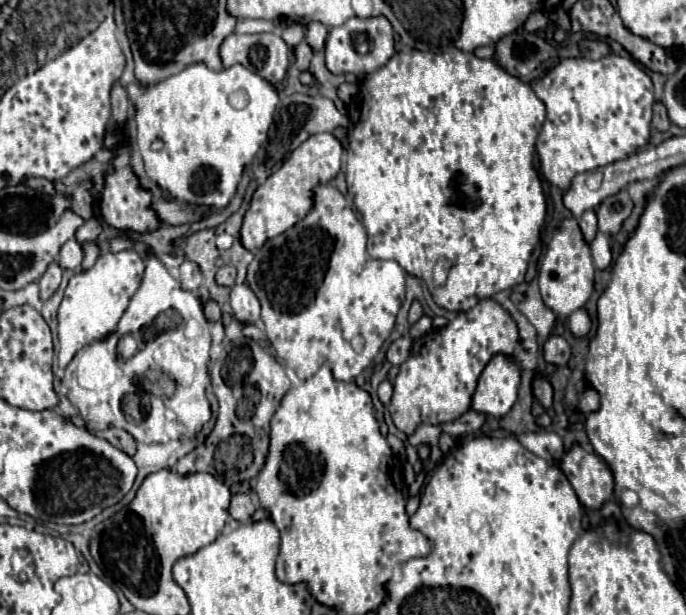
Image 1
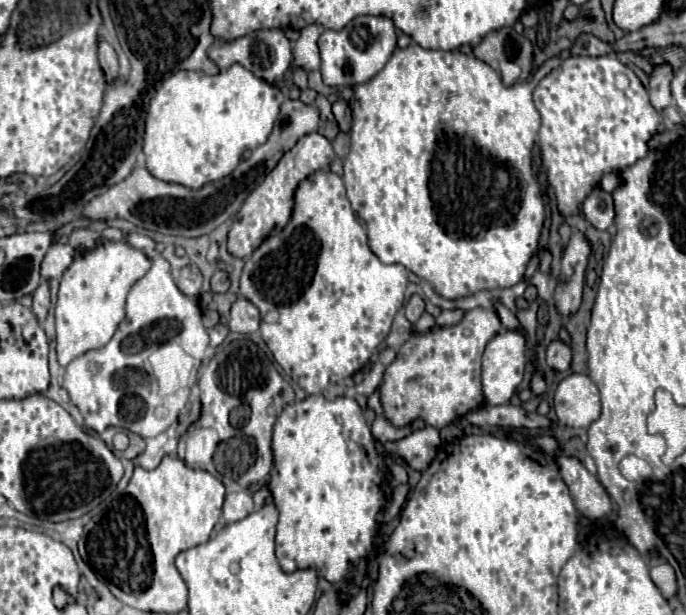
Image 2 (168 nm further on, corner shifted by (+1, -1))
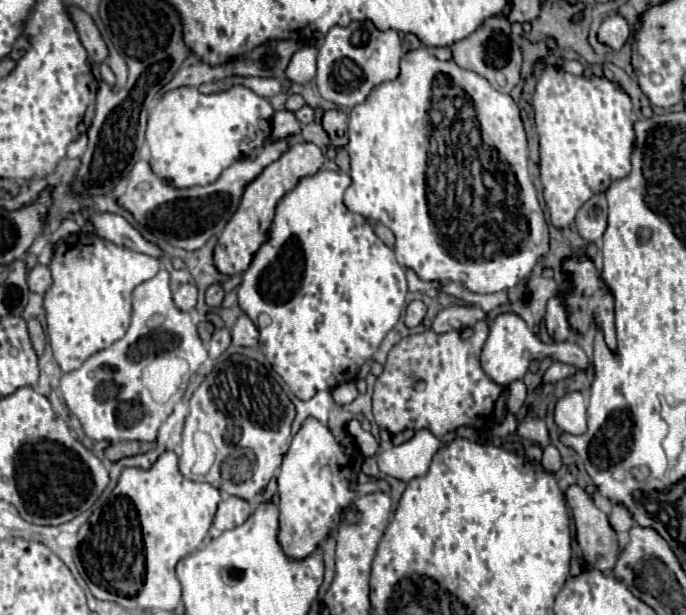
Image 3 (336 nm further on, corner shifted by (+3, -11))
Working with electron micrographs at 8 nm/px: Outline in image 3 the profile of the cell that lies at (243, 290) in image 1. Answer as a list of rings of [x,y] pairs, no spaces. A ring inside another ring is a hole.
[[[242,313],[232,327],[232,343],[244,345],[244,347],[258,345],[258,327],[250,321],[250,317],[246,313]]]

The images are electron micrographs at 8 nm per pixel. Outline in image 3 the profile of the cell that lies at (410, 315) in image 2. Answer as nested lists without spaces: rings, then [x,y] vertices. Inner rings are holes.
[[[412,301],[406,309],[404,323],[406,323],[406,327],[416,327],[422,323],[424,317],[426,317],[426,305],[422,301]]]

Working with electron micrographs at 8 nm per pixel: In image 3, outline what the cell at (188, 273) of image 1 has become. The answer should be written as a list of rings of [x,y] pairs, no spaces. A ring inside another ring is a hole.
[[[184,283],[174,291],[174,303],[178,309],[182,311],[190,311],[192,307],[196,307],[196,299],[198,299],[198,289],[196,285]]]

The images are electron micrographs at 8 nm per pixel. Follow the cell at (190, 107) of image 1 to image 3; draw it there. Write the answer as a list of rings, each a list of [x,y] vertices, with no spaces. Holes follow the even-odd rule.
[[[232,85],[220,93],[200,93],[198,87],[178,87],[166,91],[158,103],[150,111],[146,143],[150,149],[150,167],[158,177],[170,181],[176,189],[188,189],[194,185],[210,185],[214,183],[224,169],[228,169],[238,157],[252,153],[254,149],[262,149],[264,141],[272,133],[272,115],[274,107],[252,89],[244,85]]]

